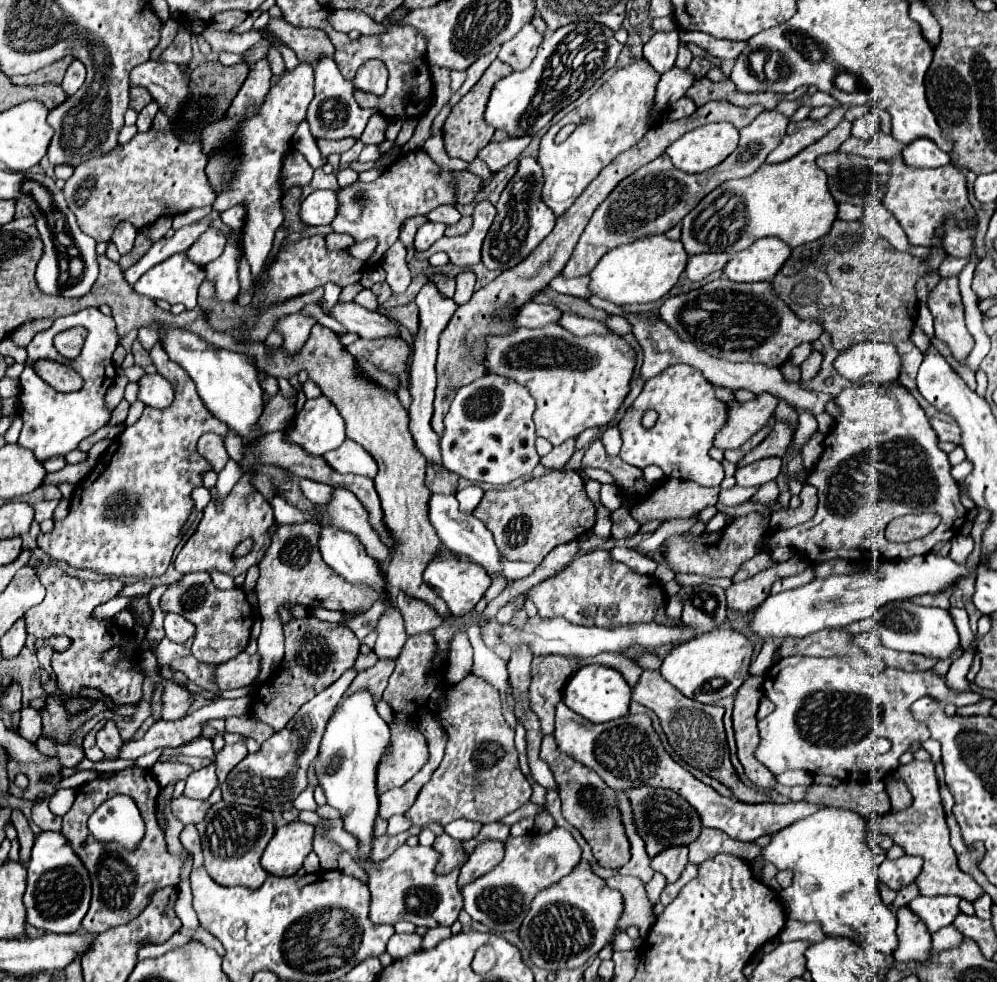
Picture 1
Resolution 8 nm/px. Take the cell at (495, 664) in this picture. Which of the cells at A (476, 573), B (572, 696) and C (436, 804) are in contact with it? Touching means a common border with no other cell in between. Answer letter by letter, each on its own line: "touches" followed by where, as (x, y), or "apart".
A: touches (477, 603)
B: apart
C: touches (499, 695)

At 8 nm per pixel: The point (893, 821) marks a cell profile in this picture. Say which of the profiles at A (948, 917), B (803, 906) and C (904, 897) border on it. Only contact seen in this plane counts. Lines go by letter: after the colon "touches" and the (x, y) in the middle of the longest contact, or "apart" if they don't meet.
A: touches (941, 895)
B: touches (867, 828)
C: touches (917, 887)

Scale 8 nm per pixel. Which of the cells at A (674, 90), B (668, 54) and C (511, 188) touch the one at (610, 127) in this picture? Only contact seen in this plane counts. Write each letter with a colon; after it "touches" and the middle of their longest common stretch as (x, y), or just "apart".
A: touches (654, 97)
B: touches (651, 65)
C: touches (542, 189)

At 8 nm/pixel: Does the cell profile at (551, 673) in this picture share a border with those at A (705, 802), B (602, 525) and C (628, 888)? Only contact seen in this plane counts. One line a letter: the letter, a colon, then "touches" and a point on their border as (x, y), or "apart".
A: touches (554, 716)
B: apart
C: apart

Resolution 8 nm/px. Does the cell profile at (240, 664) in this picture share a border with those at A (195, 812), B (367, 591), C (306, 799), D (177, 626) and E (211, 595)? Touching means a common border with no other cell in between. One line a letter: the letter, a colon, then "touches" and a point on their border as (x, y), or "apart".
A: apart
B: touches (259, 666)
C: apart
D: apart
E: touches (230, 659)

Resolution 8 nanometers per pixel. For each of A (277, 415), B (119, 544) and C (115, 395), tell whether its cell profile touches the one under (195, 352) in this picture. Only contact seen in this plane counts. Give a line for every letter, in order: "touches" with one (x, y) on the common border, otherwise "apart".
A: touches (258, 420)
B: touches (193, 383)
C: apart

